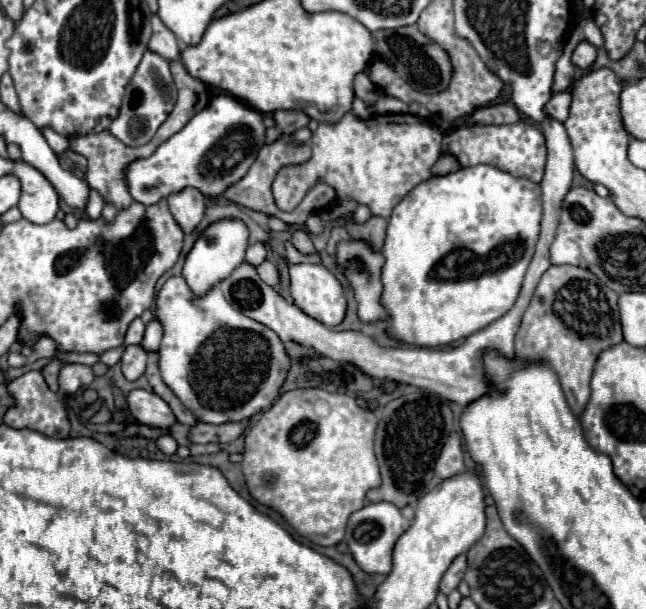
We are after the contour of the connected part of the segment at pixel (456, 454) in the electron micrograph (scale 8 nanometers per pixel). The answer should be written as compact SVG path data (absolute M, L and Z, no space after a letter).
M452 432L446 446L442 448L438 462L436 462L436 476L442 480L448 480L452 476L462 474L464 470L466 470L466 466L464 466L464 454L462 454L460 438L456 432Z

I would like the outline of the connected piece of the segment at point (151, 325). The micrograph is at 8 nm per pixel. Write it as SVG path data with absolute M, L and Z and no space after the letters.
M158 320L148 322L146 330L144 330L144 338L140 342L144 352L156 352L158 346L160 346L160 340L162 340L162 326L160 326L160 322Z

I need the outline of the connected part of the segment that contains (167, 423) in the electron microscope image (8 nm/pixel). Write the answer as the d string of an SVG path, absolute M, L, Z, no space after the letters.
M132 390L128 394L128 408L136 422L152 428L170 430L176 424L176 416L172 414L170 406L154 392L146 390Z

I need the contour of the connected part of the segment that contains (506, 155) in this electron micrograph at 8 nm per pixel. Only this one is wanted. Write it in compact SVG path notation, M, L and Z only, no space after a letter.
M520 120L516 124L502 124L502 126L470 126L458 128L444 136L444 152L458 158L460 166L476 166L476 164L490 164L506 170L514 176L524 176L534 182L542 180L544 164L546 164L546 144L544 134L530 122Z

